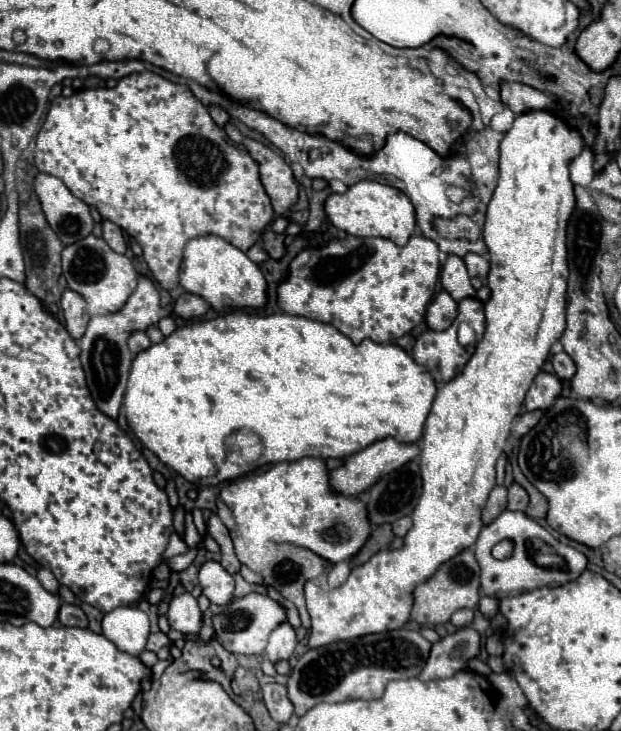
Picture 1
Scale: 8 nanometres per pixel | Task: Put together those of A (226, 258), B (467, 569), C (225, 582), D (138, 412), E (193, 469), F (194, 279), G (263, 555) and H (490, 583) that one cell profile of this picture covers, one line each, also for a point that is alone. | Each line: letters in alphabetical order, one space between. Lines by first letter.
A F
B
C
D E
G
H

